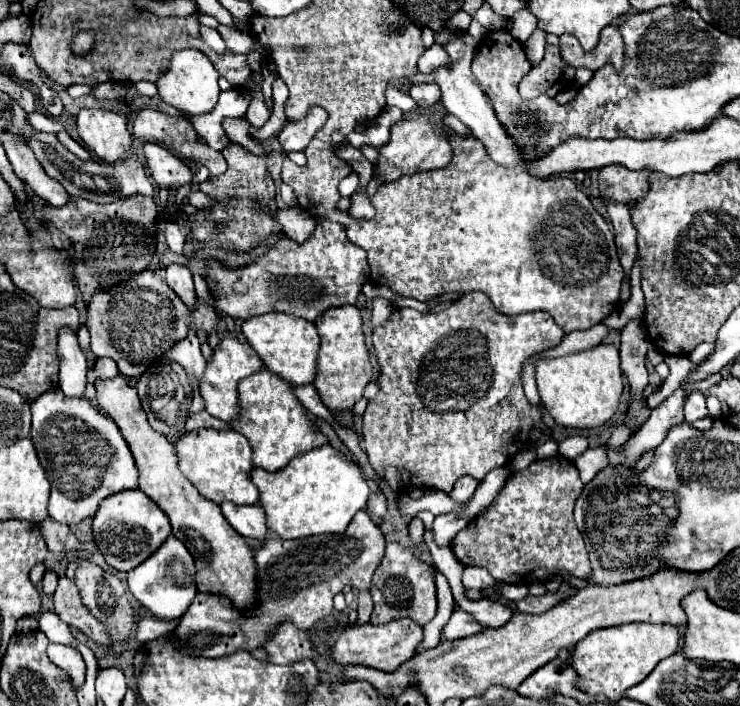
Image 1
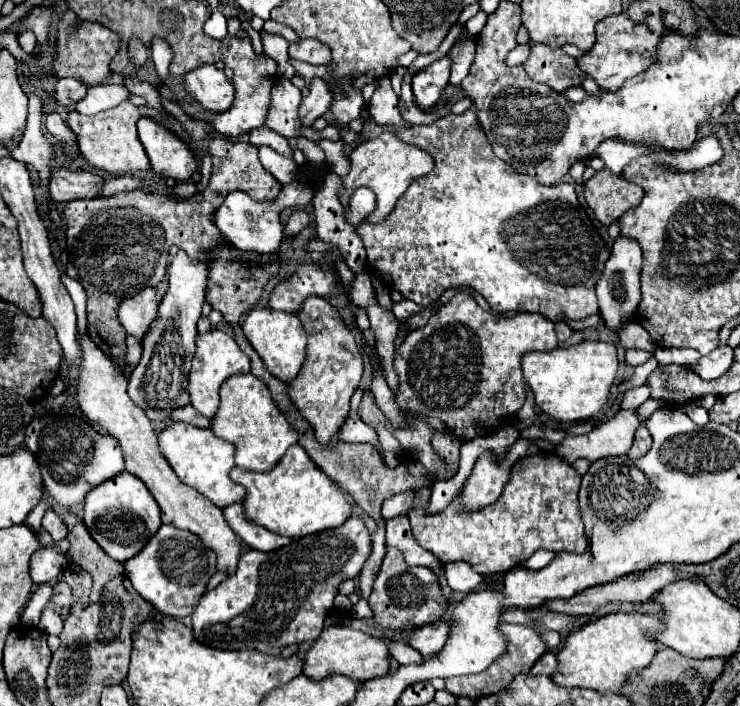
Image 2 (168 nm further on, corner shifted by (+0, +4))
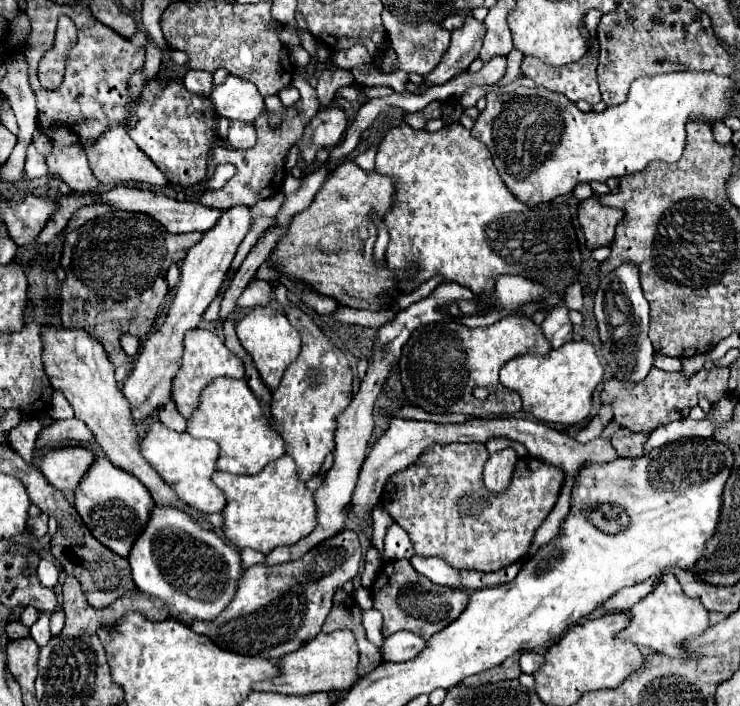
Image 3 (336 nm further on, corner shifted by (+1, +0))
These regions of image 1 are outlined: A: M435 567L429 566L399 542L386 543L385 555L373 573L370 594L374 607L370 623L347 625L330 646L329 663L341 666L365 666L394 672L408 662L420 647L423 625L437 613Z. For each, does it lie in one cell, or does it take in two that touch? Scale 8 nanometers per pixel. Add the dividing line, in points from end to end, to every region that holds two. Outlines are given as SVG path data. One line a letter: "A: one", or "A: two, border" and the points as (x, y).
A: two, border (370, 623), (380, 624), (392, 621), (395, 618), (408, 617), (421, 627)

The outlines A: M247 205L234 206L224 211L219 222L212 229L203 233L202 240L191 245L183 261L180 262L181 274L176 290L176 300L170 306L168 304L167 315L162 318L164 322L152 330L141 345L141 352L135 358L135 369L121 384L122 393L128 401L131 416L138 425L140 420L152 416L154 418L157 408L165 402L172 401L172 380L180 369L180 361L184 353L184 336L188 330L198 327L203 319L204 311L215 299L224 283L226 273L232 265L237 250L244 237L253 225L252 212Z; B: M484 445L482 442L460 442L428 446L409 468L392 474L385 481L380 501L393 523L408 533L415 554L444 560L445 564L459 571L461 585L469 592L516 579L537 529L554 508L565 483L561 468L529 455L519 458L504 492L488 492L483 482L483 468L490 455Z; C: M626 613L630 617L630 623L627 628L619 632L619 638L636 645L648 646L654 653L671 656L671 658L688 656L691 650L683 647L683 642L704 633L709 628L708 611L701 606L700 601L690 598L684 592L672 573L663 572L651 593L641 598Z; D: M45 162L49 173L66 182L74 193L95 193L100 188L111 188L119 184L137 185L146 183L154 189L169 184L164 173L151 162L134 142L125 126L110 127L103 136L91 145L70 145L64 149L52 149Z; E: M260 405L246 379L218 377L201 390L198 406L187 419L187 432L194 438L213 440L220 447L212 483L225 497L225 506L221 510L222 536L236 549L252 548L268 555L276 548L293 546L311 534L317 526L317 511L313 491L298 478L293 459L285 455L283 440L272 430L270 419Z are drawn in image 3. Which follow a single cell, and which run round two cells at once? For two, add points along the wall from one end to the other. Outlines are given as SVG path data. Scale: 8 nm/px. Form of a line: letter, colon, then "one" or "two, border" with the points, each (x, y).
A: one
B: two, border (521, 561), (510, 563), (493, 571), (484, 572), (475, 569), (461, 569), (459, 571)
C: one
D: two, border (83, 146), (83, 152), (89, 167), (102, 187)
E: two, border (285, 455), (268, 461), (252, 474), (217, 471)

